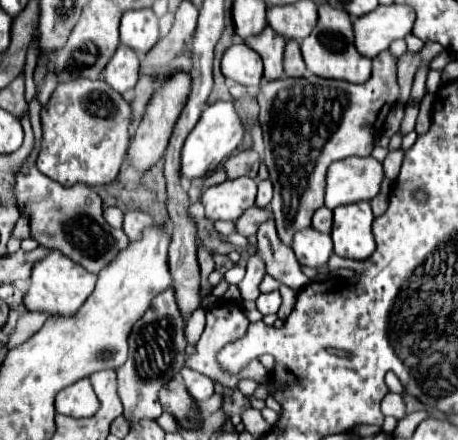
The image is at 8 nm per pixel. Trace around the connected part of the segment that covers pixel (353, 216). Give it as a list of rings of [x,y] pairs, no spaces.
[[[367,201],[341,205],[333,211],[333,245],[339,257],[367,259],[375,251],[375,239],[371,233],[373,213]]]

